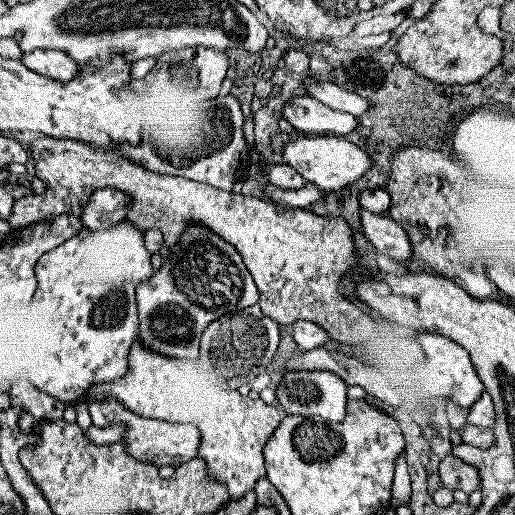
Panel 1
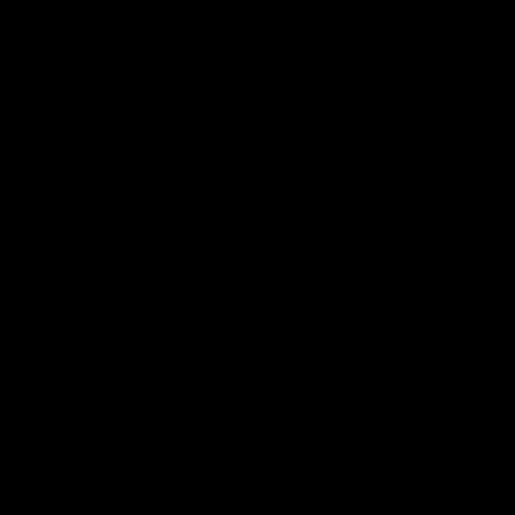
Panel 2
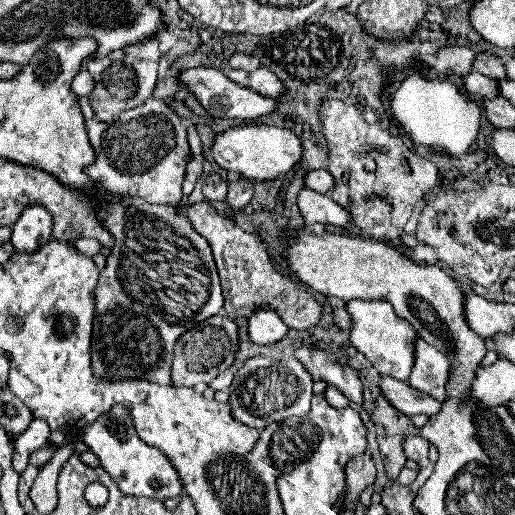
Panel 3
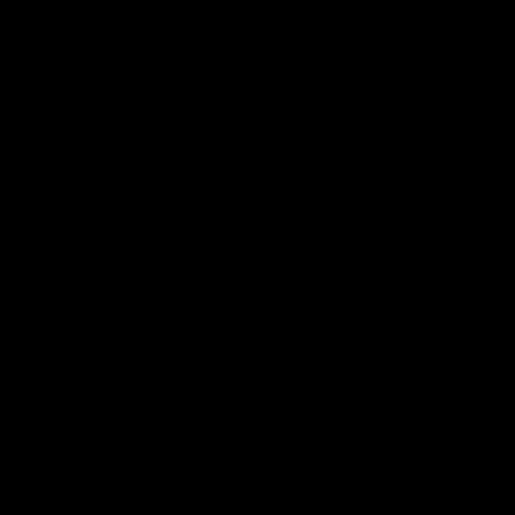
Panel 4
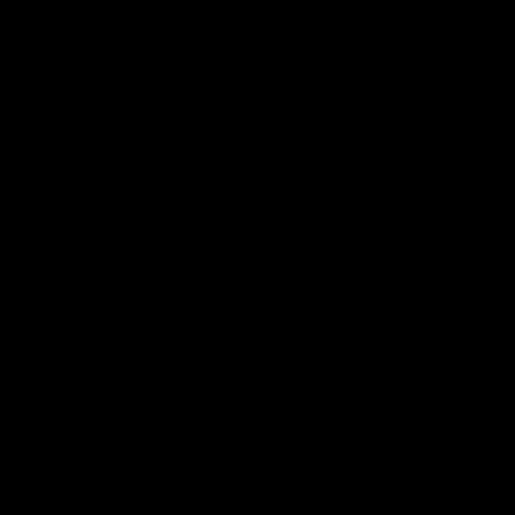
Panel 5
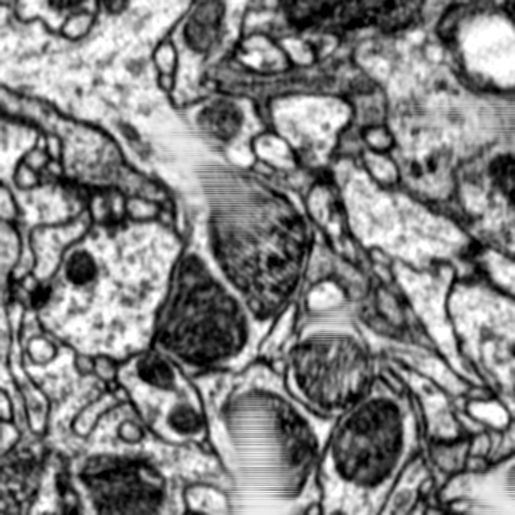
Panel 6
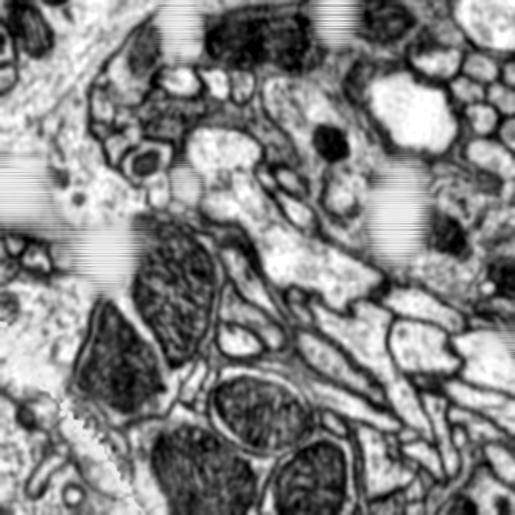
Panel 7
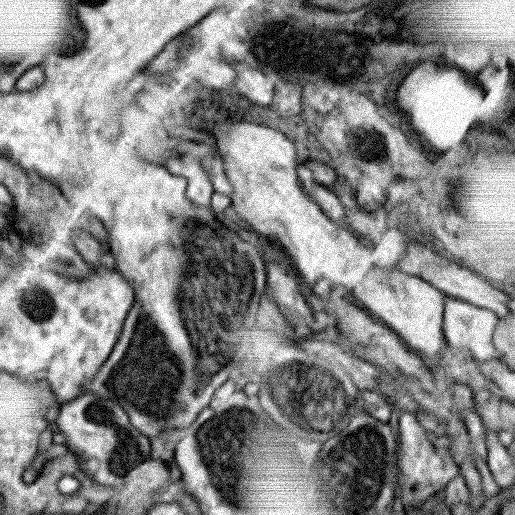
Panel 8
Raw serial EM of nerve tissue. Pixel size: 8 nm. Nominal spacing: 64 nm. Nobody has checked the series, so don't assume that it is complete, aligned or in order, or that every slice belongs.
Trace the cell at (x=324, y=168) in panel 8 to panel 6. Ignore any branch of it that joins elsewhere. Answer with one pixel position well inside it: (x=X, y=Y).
(x=381, y=139)

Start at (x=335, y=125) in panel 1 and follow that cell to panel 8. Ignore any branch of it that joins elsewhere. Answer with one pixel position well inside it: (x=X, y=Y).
(x=210, y=73)

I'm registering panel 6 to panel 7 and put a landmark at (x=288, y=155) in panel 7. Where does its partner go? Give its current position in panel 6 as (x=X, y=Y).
(x=366, y=109)

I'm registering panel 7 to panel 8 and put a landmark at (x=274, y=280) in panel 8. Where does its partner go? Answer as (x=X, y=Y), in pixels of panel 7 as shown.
(x=235, y=277)

